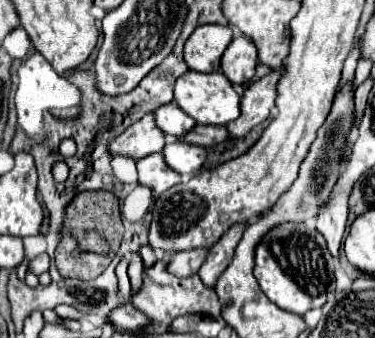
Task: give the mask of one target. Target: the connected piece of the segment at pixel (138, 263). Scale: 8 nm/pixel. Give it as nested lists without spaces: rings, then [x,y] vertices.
[[[130,253],[130,267],[128,267],[128,277],[132,283],[132,291],[140,289],[140,281],[142,281],[142,271],[144,271],[144,261],[138,253]]]

